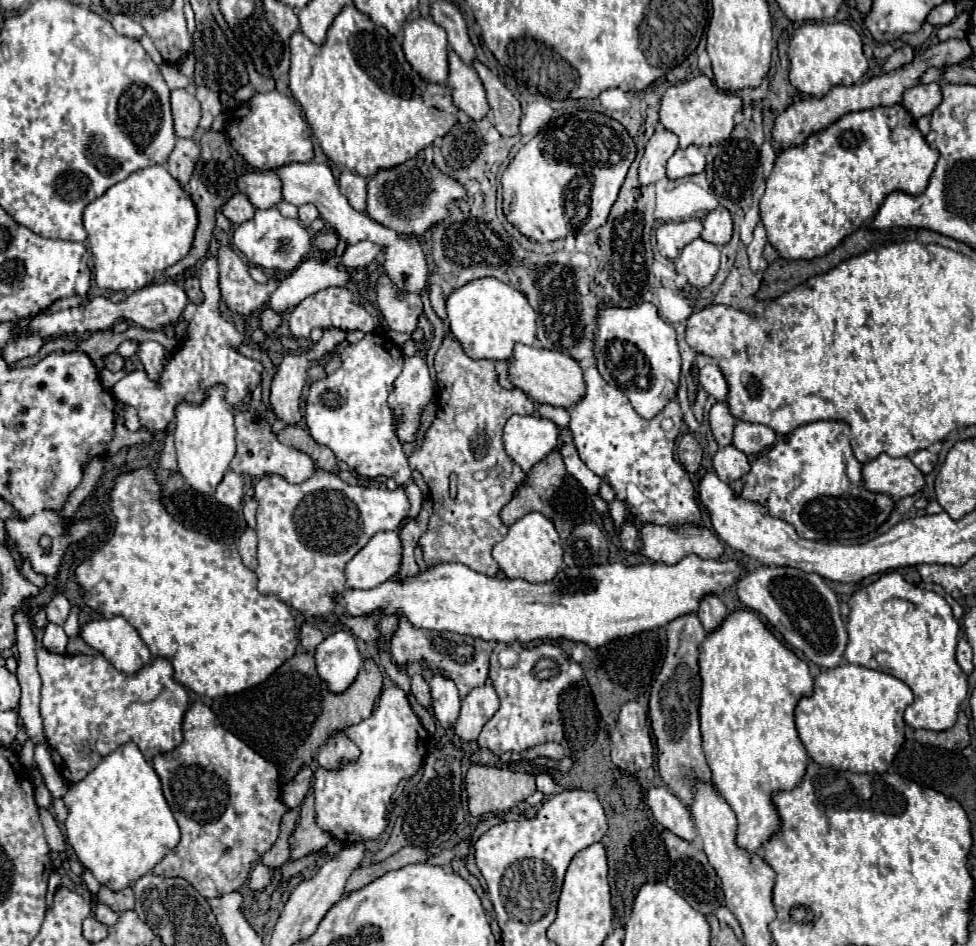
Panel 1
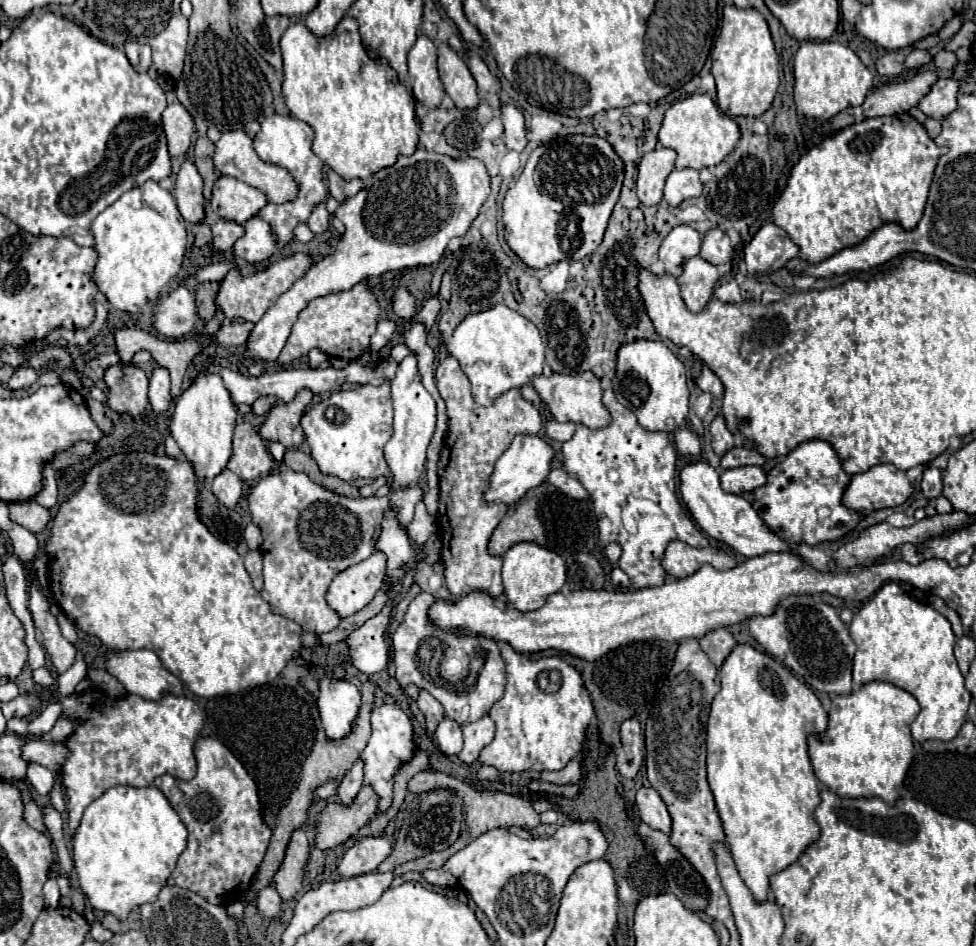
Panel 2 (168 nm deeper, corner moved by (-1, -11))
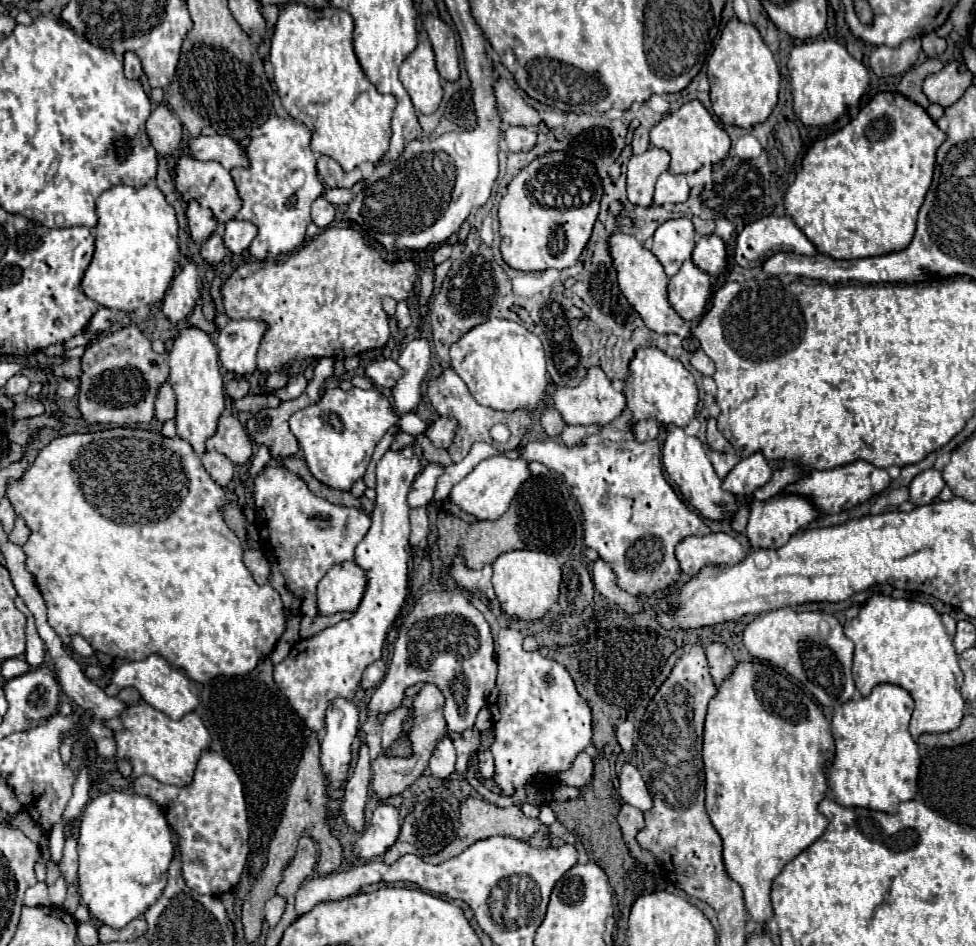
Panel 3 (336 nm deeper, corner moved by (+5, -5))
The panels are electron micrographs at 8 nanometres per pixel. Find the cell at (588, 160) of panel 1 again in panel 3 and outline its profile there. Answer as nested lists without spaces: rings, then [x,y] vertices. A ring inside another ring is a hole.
[[[548,151],[538,157],[512,179],[500,201],[502,259],[518,271],[562,271],[572,267],[592,235],[600,199],[602,183],[588,161],[566,165],[566,153],[562,151]]]

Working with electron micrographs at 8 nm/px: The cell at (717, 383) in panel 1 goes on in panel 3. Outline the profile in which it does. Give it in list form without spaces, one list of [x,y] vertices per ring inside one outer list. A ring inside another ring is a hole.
[[[698,349],[690,355],[690,365],[694,369],[698,369],[702,375],[714,375],[714,361],[702,349]]]

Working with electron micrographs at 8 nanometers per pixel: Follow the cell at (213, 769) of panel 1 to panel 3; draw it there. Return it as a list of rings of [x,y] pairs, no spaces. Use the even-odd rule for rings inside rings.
[[[206,751],[196,767],[194,781],[186,787],[164,785],[154,777],[140,775],[134,781],[134,791],[162,805],[168,823],[180,835],[182,875],[190,889],[206,895],[222,895],[232,891],[244,871],[248,859],[248,815],[242,791],[242,781],[234,767],[216,751]]]

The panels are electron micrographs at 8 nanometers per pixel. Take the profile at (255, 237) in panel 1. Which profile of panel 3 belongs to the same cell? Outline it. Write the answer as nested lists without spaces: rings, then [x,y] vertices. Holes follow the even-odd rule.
[[[228,221],[224,227],[224,245],[232,251],[232,253],[242,253],[244,249],[248,249],[248,245],[252,243],[252,239],[256,237],[258,229],[250,223],[250,221]]]

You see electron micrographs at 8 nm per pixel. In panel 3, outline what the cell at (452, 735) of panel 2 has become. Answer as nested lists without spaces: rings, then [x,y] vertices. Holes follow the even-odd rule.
[[[444,737],[438,743],[438,749],[434,749],[432,759],[430,759],[430,775],[436,779],[448,779],[454,773],[454,763],[456,763],[456,751],[454,745],[448,737]]]

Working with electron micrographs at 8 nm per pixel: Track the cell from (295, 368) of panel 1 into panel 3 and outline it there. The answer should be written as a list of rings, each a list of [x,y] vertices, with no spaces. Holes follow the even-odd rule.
[[[304,393],[296,399],[282,401],[276,409],[262,409],[258,415],[250,417],[246,423],[246,431],[250,439],[258,445],[266,445],[270,449],[272,459],[284,459],[296,455],[298,441],[294,439],[288,419],[292,413],[316,403],[320,397],[304,397]]]

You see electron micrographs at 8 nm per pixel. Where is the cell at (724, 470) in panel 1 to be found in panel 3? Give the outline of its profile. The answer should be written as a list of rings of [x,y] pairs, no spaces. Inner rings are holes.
[[[762,453],[742,459],[722,481],[722,489],[734,495],[752,495],[772,479],[772,469]]]

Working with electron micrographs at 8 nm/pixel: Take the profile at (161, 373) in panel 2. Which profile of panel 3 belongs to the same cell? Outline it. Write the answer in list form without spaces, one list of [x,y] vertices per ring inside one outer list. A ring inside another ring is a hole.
[[[170,383],[162,385],[162,389],[160,389],[160,393],[158,393],[156,417],[158,417],[162,423],[176,417],[176,395],[174,395]]]

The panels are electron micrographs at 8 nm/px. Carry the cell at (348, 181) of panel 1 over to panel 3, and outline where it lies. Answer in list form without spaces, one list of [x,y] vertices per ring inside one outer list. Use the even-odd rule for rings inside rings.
[[[326,155],[318,159],[318,173],[328,187],[342,187],[342,189],[352,189],[362,179],[360,169],[344,171],[332,157]]]

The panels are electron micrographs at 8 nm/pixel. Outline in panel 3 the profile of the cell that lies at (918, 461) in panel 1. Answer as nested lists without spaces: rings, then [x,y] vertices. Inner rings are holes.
[[[926,469],[918,477],[914,477],[914,481],[910,483],[910,501],[916,507],[928,505],[928,503],[932,503],[940,495],[940,491],[944,489],[944,485],[946,483],[944,483],[940,471]]]

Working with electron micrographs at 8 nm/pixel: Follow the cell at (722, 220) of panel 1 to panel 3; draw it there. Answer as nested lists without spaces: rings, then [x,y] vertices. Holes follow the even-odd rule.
[[[704,235],[696,241],[692,261],[708,275],[718,275],[726,267],[726,247],[718,235]]]

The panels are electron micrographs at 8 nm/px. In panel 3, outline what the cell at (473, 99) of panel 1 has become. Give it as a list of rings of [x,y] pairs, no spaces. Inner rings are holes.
[[[432,13],[424,17],[424,27],[430,37],[434,55],[436,55],[438,73],[442,73],[442,77],[448,81],[456,81],[460,77],[460,67],[458,67],[456,37],[454,37],[452,27]]]

